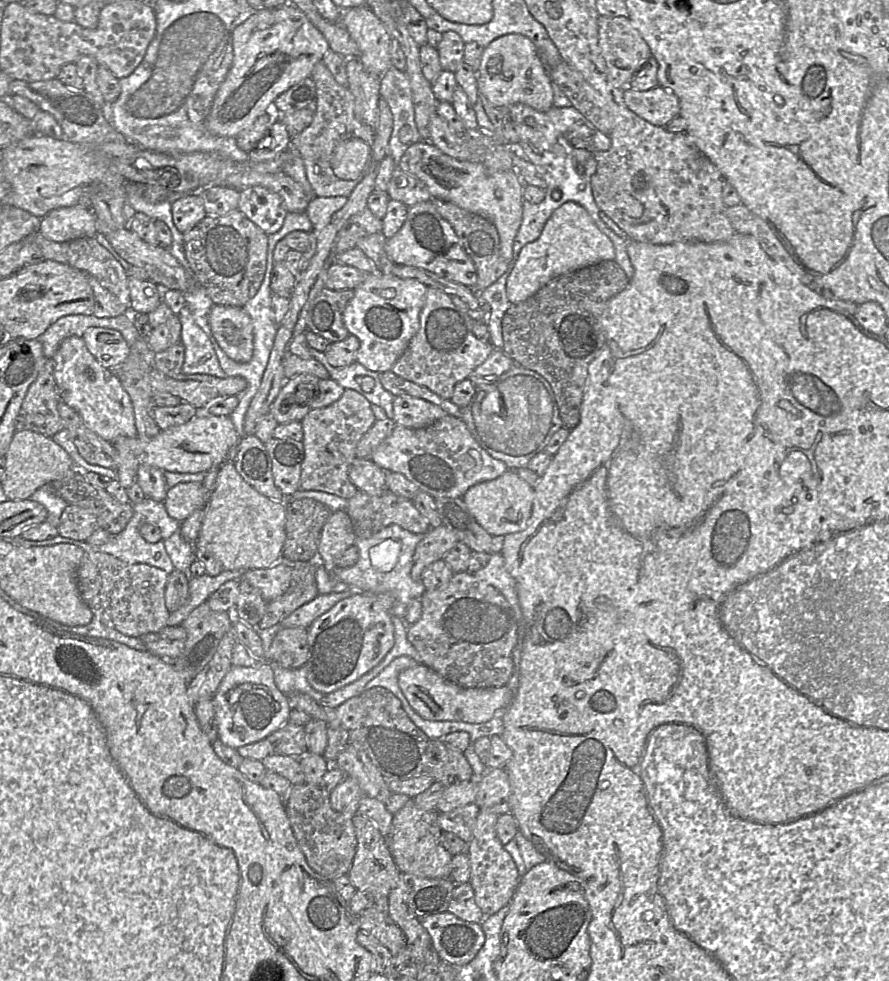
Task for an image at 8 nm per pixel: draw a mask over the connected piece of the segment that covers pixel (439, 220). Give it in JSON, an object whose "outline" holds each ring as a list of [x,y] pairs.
{"outline":[[[432,200],[408,207],[404,224],[394,236],[386,240],[384,250],[394,264],[423,268],[467,287],[476,284],[477,272],[472,260],[461,246],[452,226],[438,213]]]}

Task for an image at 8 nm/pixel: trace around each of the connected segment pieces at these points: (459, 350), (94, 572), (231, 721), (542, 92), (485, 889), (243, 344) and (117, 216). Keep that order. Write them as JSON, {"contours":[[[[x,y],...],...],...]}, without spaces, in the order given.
{"contours":[[[[428,287],[420,312],[418,331],[391,371],[428,388],[443,399],[450,400],[455,385],[468,378],[469,374],[494,350],[490,342],[482,342],[473,334],[474,322],[475,320],[454,304],[451,296],[439,289]]],[[[84,552],[77,569],[77,584],[93,617],[124,635],[141,637],[167,626],[170,616],[165,606],[168,576],[165,571],[148,564],[127,563],[103,552]]],[[[270,664],[259,667],[232,666],[213,696],[219,740],[231,748],[266,739],[289,722],[288,697],[276,686]]],[[[508,34],[487,45],[476,73],[479,90],[493,107],[524,104],[537,111],[547,111],[553,106],[551,74],[540,59],[535,44],[521,34]]],[[[480,808],[466,849],[470,865],[469,884],[474,890],[475,902],[485,916],[493,915],[500,909],[508,907],[521,878],[513,858],[496,835],[497,818],[498,815],[490,808]]],[[[213,305],[209,313],[212,335],[232,360],[248,362],[253,354],[253,326],[242,307]]],[[[125,182],[123,185],[102,188],[97,192],[90,202],[90,209],[94,213],[96,222],[103,222],[111,231],[125,227],[126,222],[132,217],[134,212],[143,213],[154,221],[163,221],[172,233],[172,243],[168,248],[169,253],[185,269],[188,275],[194,276],[189,267],[183,249],[183,233],[177,230],[172,221],[172,202],[159,201],[151,202],[143,196],[144,184]]]]}

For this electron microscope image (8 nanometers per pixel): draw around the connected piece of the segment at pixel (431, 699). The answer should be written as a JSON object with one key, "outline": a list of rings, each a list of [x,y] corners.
{"outline":[[[422,664],[400,672],[398,685],[414,711],[432,721],[486,722],[509,699],[507,685],[490,688],[465,688],[446,680]]]}

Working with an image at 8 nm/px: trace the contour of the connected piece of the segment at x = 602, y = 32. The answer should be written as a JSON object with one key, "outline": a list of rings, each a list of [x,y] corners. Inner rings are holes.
{"outline":[[[599,16],[597,24],[598,44],[606,63],[607,83],[613,88],[625,88],[636,72],[652,59],[651,50],[628,17]]]}

